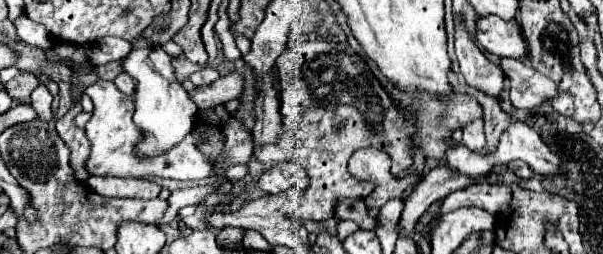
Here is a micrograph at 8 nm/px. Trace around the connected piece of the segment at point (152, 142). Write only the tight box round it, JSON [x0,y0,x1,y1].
[121,46,197,160]

